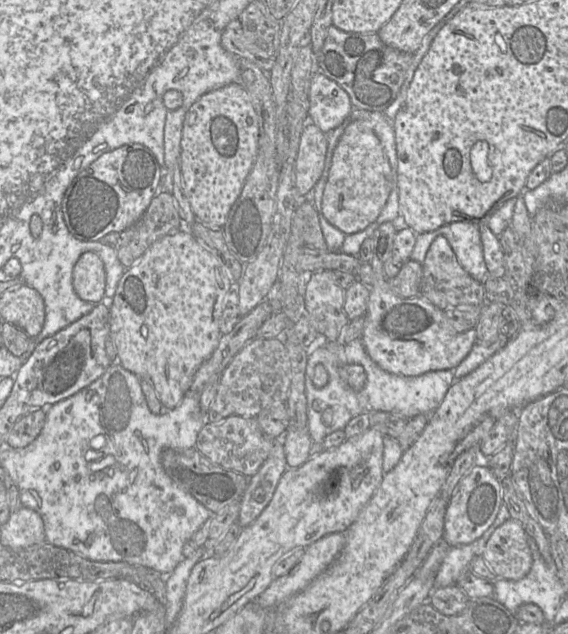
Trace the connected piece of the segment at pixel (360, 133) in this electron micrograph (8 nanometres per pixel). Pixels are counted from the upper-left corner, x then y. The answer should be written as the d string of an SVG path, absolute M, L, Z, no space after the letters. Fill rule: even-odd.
M350 123L334 150L322 197L324 217L345 235L358 233L377 220L390 191L391 168L382 142L367 123Z

